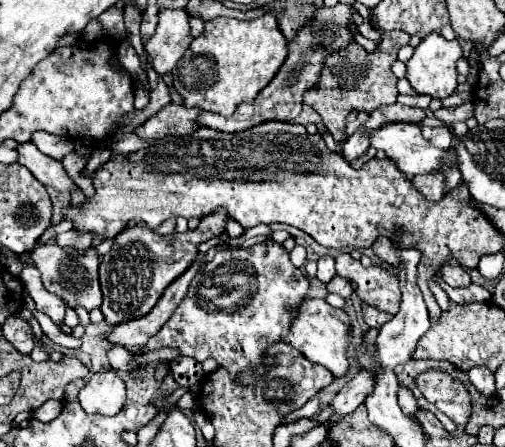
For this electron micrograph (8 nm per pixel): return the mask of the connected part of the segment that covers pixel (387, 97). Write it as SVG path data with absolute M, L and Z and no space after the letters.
M380 29L376 31L382 35L382 39L376 43L378 47L374 51L366 51L358 43L348 43L346 49L326 55L324 69L320 73L316 87L310 87L304 93L304 103L308 103L312 109L318 111L318 115L322 117L324 125L328 127L328 131L336 141L342 141L346 137L344 119L352 109L374 111L382 105L396 103L398 77L392 73L392 63L396 61L398 49L408 45L410 35L400 31L380 31Z

